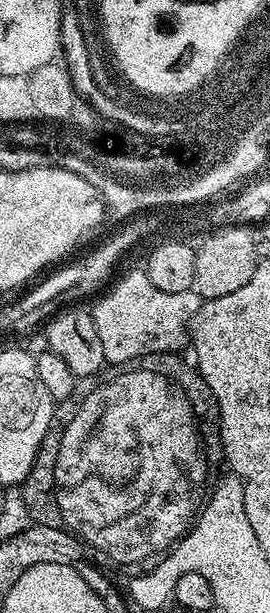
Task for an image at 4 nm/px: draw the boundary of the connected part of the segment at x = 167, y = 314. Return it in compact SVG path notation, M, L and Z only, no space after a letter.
M143 269L131 271L124 279L115 281L110 284L111 292L100 294L100 299L89 307L93 325L101 337L101 353L108 364L128 363L149 354L179 353L183 346L188 346L191 323L205 302L197 292L192 289L165 293L165 289L157 289L149 281Z

